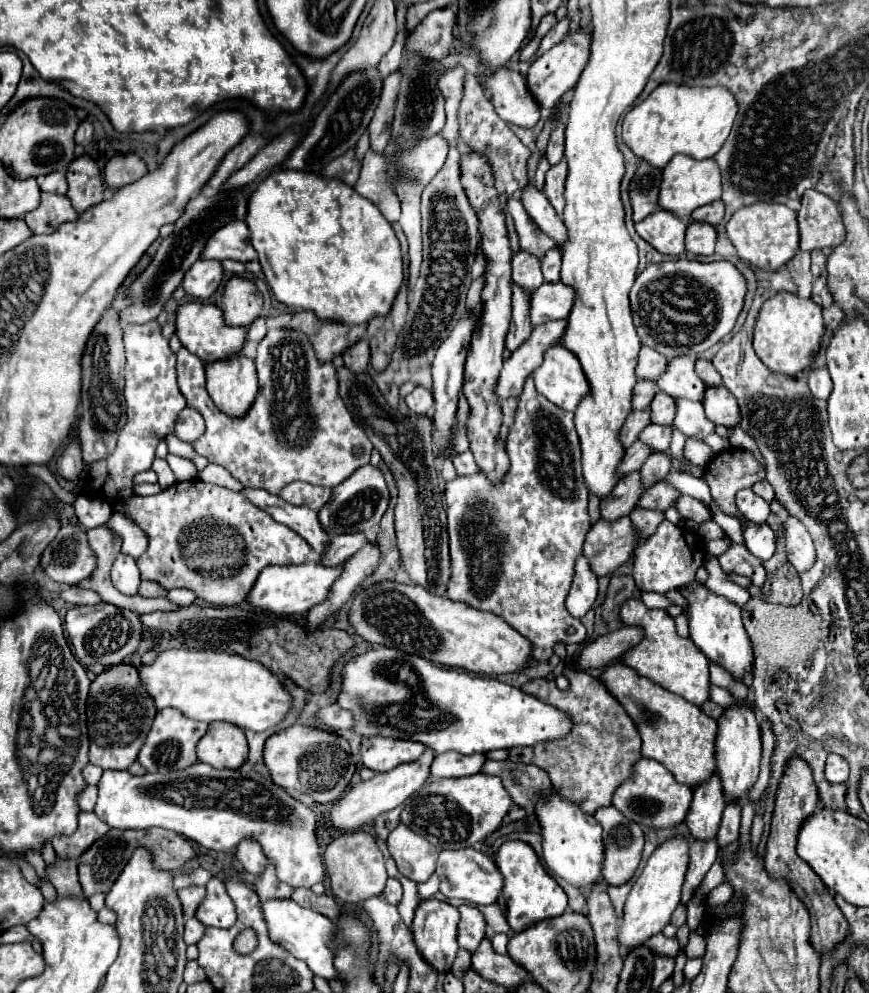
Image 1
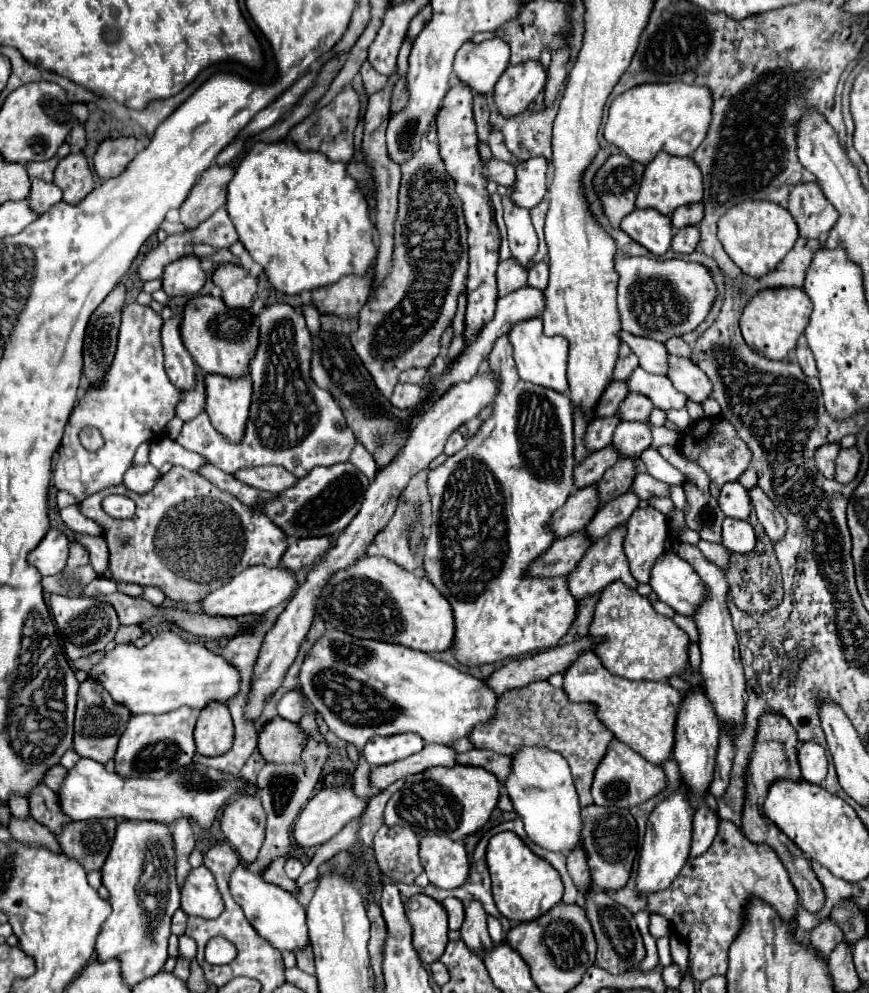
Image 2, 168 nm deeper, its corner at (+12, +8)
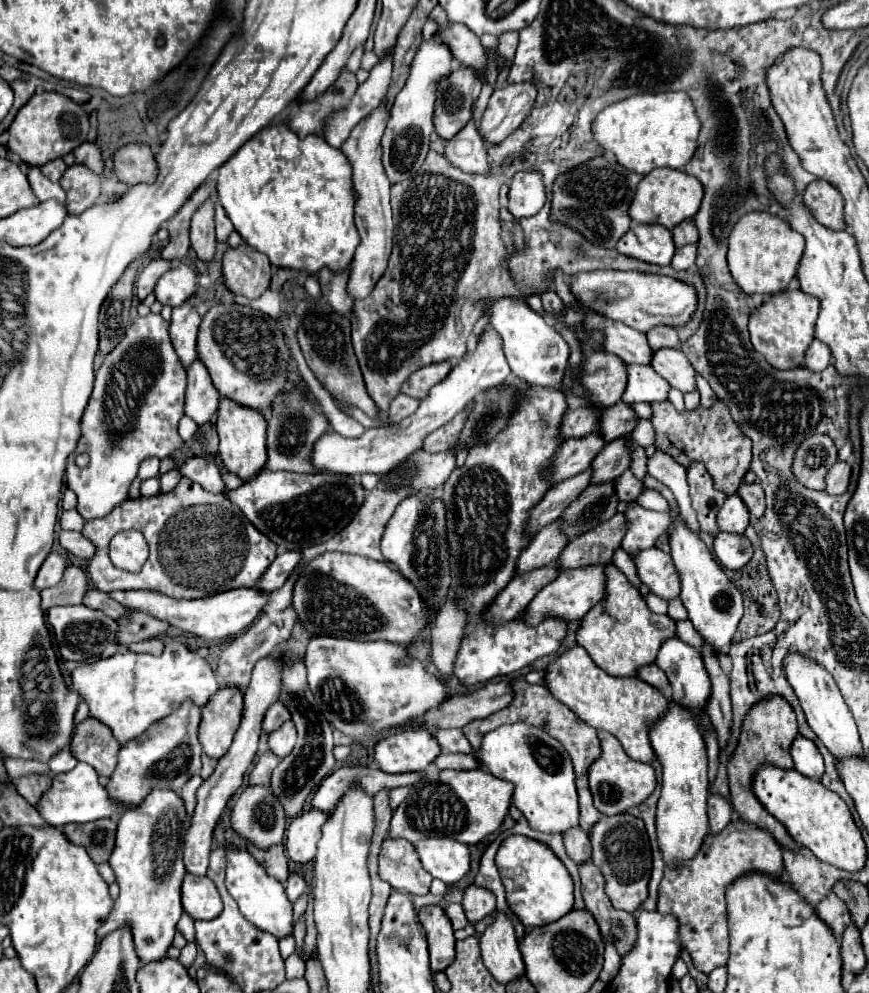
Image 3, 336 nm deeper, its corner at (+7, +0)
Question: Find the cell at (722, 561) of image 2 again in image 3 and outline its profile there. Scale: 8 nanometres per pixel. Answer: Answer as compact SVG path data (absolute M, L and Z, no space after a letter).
M656 451L650 459L648 459L648 473L658 479L660 483L664 483L676 497L678 505L680 505L680 515L682 521L686 525L688 531L692 531L694 535L700 535L700 525L696 521L694 509L690 505L690 497L688 497L688 483L686 483L686 469L682 469L682 465L678 465L670 455Z

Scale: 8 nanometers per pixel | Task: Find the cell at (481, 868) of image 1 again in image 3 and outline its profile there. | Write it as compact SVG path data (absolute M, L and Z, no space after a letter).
M426 839L418 841L414 847L424 869L448 887L456 885L470 869L470 853L464 843L450 839Z

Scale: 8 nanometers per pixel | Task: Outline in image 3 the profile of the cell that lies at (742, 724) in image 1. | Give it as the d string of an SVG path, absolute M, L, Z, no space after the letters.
M678 517L674 521L674 525L676 525L676 529L670 533L670 547L672 547L670 555L682 577L682 597L680 599L690 615L690 621L694 623L694 629L714 649L716 655L724 655L732 647L732 637L734 637L738 623L742 619L742 613L744 613L742 593L726 577L724 569L714 561L712 553L704 545L704 541L684 527L682 517Z

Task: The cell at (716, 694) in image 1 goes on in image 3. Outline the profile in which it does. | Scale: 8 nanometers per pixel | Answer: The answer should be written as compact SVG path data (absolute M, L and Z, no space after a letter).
M678 621L676 623L676 631L678 631L678 637L684 641L684 643L688 643L688 645L692 645L698 653L702 651L702 637L700 637L700 633L690 625L690 621Z

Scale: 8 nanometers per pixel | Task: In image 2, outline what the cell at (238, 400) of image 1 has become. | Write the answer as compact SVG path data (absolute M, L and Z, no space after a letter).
M207 375L207 415L211 425L233 443L241 443L251 405L251 381L249 377L227 379L221 375Z

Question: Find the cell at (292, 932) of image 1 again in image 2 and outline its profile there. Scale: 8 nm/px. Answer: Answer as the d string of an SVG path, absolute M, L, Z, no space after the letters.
M239 863L229 879L229 891L237 905L243 909L247 921L255 927L255 931L265 937L273 947L279 951L295 951L303 949L309 943L307 937L307 925L305 925L305 909L299 905L293 893L269 885L261 875L251 873L243 863Z

